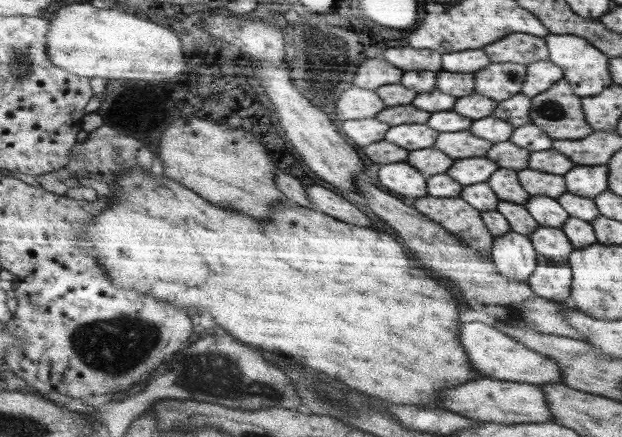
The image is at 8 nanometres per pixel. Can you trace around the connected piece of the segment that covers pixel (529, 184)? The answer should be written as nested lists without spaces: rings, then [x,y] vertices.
[[[526,168],[526,170],[518,172],[518,180],[520,180],[522,188],[532,196],[558,198],[558,196],[562,196],[566,192],[564,178],[558,176],[558,174],[546,174],[546,172]]]

